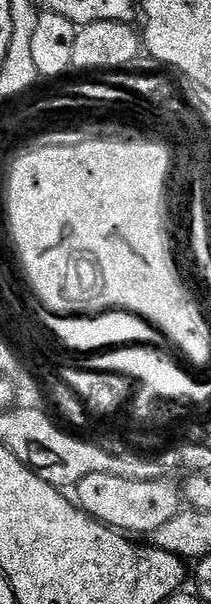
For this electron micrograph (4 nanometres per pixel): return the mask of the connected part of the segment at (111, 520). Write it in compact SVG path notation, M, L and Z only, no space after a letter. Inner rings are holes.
M91 473L91 477L83 477L83 481L77 483L75 494L76 505L93 519L98 519L114 531L132 533L134 536L148 536L161 525L167 525L167 521L183 510L183 495L178 484L176 487L164 477L128 479L111 477L111 473Z

